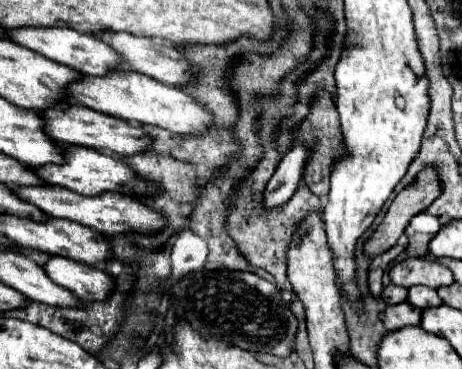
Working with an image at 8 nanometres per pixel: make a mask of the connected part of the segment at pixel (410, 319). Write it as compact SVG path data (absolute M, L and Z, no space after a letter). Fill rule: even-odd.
M410 303L386 307L386 311L384 311L386 331L398 331L408 325L420 325L420 321L422 321L422 311L418 307L412 307Z

